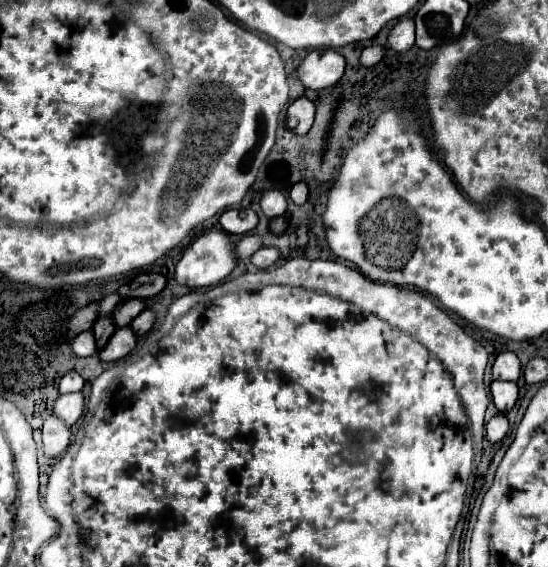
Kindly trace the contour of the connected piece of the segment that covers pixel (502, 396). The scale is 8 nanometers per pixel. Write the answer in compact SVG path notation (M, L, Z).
M493 380L491 382L491 396L499 412L511 410L517 402L517 384L505 382L505 380Z

